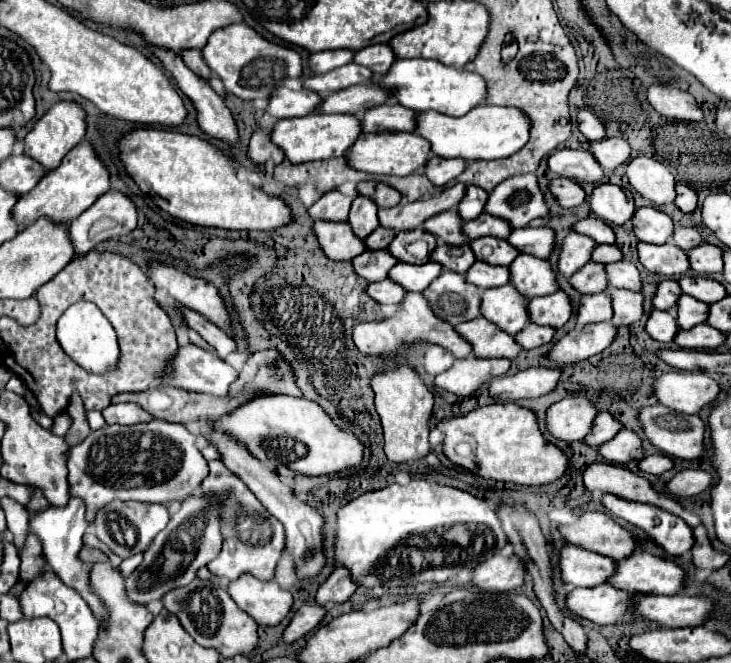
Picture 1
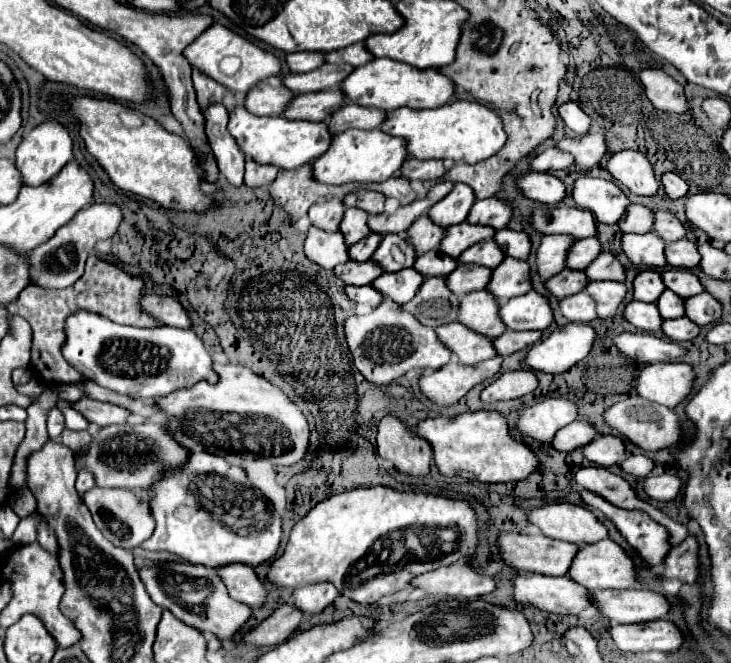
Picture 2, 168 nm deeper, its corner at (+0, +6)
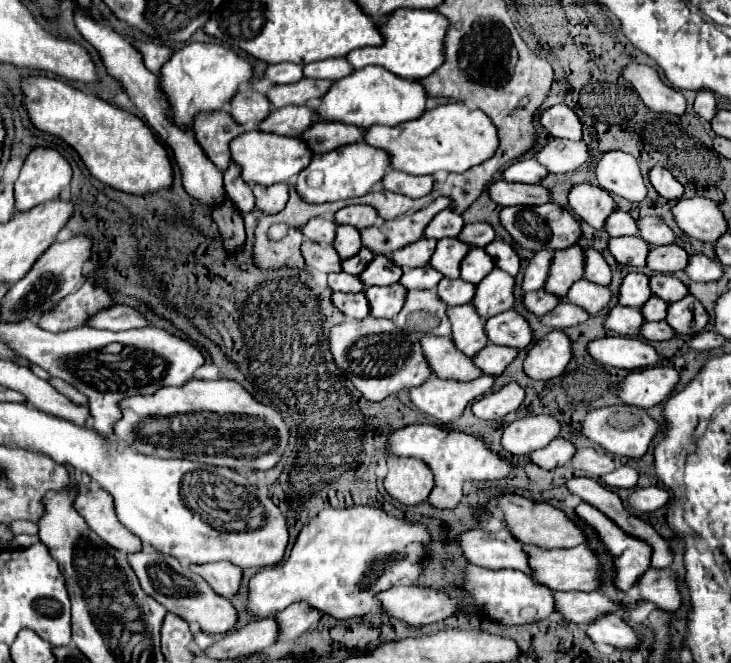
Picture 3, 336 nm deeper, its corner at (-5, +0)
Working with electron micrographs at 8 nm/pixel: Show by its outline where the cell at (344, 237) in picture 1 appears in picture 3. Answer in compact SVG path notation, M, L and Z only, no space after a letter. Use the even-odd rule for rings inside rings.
M304 241L302 243L302 257L306 261L306 267L312 271L320 271L320 273L332 273L332 271L342 271L340 265L340 255L336 253L336 249L332 245L322 247L314 241Z

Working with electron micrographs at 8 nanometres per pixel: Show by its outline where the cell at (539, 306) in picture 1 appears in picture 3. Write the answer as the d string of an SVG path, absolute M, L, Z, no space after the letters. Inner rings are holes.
M504 311L486 321L486 333L490 343L524 349L532 343L532 327L518 311Z

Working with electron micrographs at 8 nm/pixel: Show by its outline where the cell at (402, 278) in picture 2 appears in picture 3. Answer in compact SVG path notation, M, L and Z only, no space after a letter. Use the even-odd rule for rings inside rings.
M394 283L394 285L388 285L388 287L368 287L364 291L368 303L370 303L370 309L372 309L372 317L388 317L388 319L394 319L400 309L404 307L404 301L406 301L406 295L408 295L408 289L400 283Z

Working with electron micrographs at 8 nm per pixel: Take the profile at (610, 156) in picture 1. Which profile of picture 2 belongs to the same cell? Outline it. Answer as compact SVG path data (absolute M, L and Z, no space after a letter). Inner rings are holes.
M587 133L583 137L573 137L573 139L567 137L567 139L561 139L555 147L565 153L571 153L575 159L575 165L579 169L589 169L589 167L597 165L599 159L607 151L605 137L601 133L597 133L597 135Z

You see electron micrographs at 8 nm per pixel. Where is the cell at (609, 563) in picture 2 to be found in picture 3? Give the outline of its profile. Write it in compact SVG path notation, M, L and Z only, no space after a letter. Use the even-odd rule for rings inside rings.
M526 545L530 555L530 565L534 569L532 577L548 585L554 591L598 591L602 587L602 563L590 545L578 545L572 549L536 549Z

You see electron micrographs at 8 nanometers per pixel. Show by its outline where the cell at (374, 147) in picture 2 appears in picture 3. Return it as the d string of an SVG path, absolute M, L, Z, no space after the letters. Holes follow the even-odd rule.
M358 141L344 145L342 149L316 155L312 163L300 171L296 191L308 203L326 203L326 201L362 197L370 193L384 179L388 169L390 169L390 157L388 153L384 153L384 149L372 149L372 145L364 145L364 141Z

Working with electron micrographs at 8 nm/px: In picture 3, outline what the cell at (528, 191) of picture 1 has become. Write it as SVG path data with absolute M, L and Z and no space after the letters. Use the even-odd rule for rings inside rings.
M478 221L478 223L464 225L464 229L462 229L462 233L458 237L462 241L474 245L474 247L486 247L490 241L494 241L496 231L488 221Z

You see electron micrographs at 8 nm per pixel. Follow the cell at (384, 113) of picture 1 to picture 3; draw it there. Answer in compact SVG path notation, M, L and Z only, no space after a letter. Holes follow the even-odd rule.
M316 121L306 133L302 133L304 141L316 149L316 153L324 153L330 149L338 149L340 145L358 143L364 137L364 129L358 125L346 125L340 121Z

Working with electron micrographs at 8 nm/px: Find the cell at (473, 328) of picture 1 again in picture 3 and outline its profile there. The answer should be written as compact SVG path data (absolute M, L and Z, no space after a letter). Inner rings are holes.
M422 337L420 339L424 355L428 357L428 365L436 371L436 375L444 379L470 381L482 375L482 371L474 365L472 357L460 353L452 341L452 337Z

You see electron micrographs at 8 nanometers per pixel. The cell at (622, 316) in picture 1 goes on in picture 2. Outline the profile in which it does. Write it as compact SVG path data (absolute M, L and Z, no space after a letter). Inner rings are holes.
M587 281L585 291L595 299L597 317L613 317L619 303L623 301L627 289L619 281Z

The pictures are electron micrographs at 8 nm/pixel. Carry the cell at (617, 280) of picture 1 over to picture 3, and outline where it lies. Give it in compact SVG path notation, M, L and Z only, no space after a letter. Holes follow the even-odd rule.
M586 249L584 279L598 283L598 285L610 285L610 281L612 281L612 271L610 271L606 259L594 249Z

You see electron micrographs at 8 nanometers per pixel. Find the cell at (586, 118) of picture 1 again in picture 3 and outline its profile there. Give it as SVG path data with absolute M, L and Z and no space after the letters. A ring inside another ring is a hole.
M554 105L544 111L540 125L558 139L570 139L570 141L580 141L582 139L582 123L578 115L566 105Z

